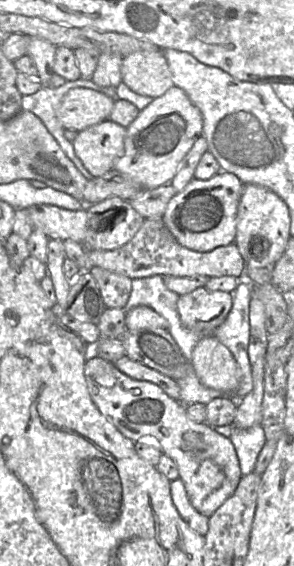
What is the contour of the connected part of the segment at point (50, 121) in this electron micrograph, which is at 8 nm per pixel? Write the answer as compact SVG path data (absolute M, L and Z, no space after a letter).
M80 77L76 81L67 81L58 88L42 86L40 90L31 95L23 95L22 110L32 112L46 126L47 130L57 141L65 155L73 162L77 170L87 179L94 178L77 157L72 142L64 136L64 128L58 120L57 112L63 96L74 88L87 88L97 91L97 85L91 79Z

